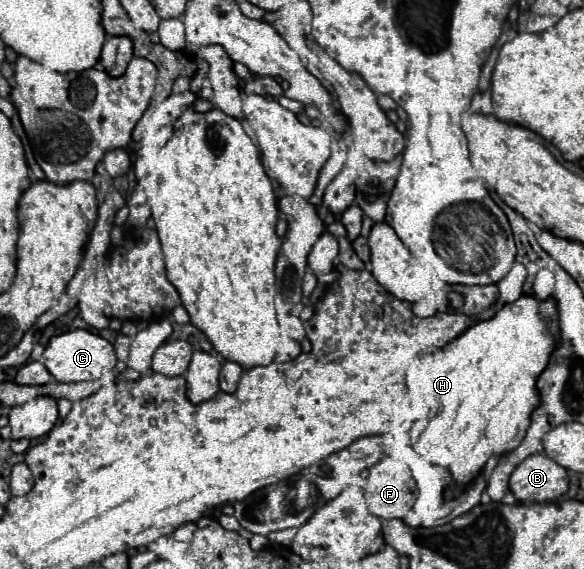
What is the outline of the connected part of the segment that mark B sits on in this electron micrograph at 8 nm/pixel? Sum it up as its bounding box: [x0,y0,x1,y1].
[510,454,568,501]

